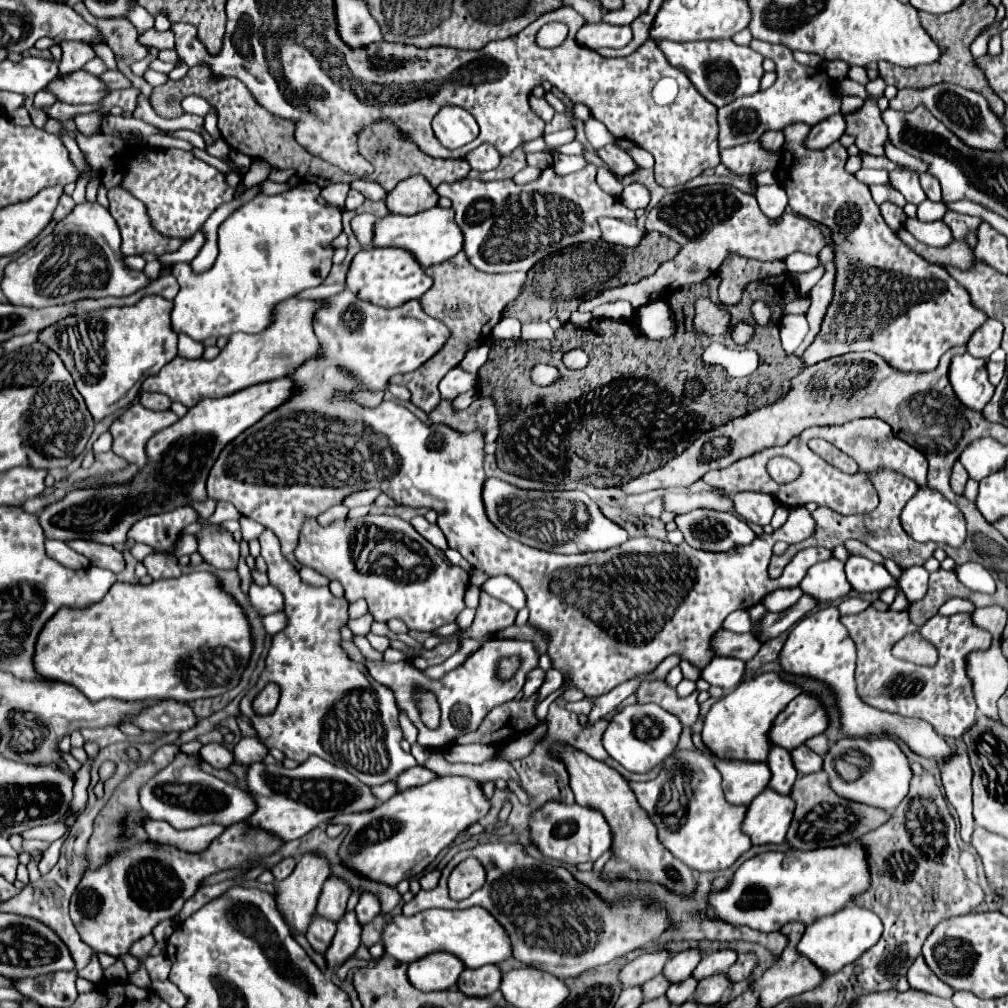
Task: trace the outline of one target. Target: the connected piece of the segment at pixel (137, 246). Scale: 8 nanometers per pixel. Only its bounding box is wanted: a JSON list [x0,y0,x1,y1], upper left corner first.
[109,186,183,256]

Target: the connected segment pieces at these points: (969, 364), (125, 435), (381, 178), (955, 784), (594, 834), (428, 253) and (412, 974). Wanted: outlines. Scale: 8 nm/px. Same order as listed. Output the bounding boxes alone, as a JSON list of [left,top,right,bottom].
[[949,354,995,410],[109,403,177,466],[359,122,469,192],[941,752,973,844],[529,800,611,864],[373,208,463,268],[407,952,465,992]]

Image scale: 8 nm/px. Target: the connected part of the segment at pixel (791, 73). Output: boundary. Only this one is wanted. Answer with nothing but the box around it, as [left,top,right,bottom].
[717,40,841,150]

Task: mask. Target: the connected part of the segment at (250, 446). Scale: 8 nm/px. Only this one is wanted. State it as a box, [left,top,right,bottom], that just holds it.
[206,288,831,698]

